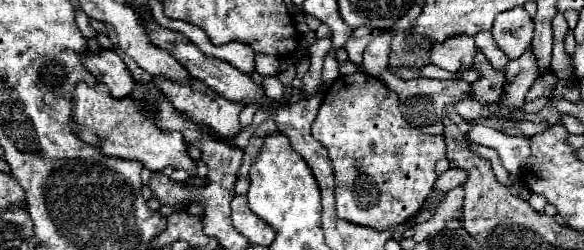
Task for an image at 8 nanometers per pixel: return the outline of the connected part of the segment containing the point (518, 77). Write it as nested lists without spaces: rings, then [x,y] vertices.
[[[528,48],[526,54],[520,56],[518,60],[510,60],[506,64],[506,84],[504,84],[502,104],[522,108],[524,96],[538,76],[540,76],[538,58],[534,56],[532,48]]]

